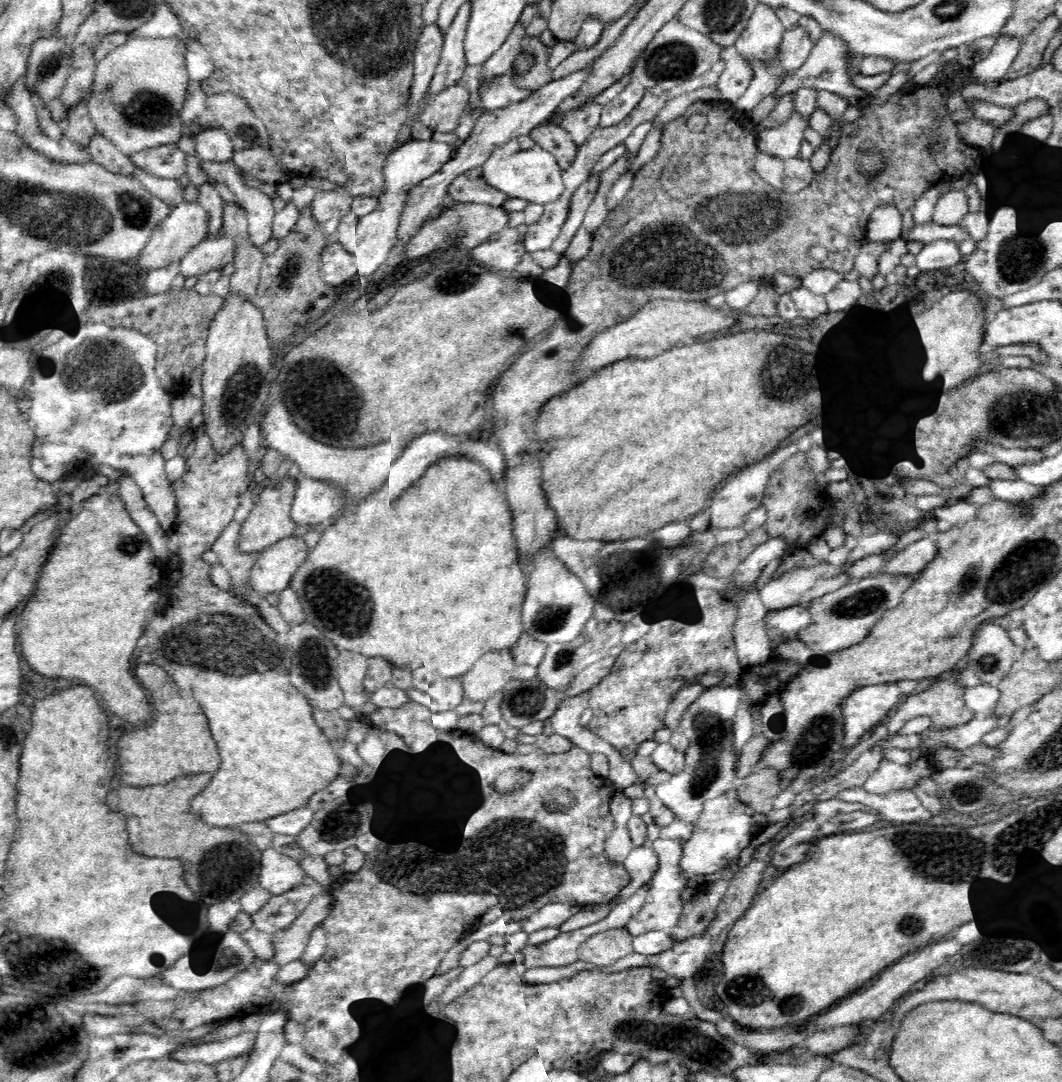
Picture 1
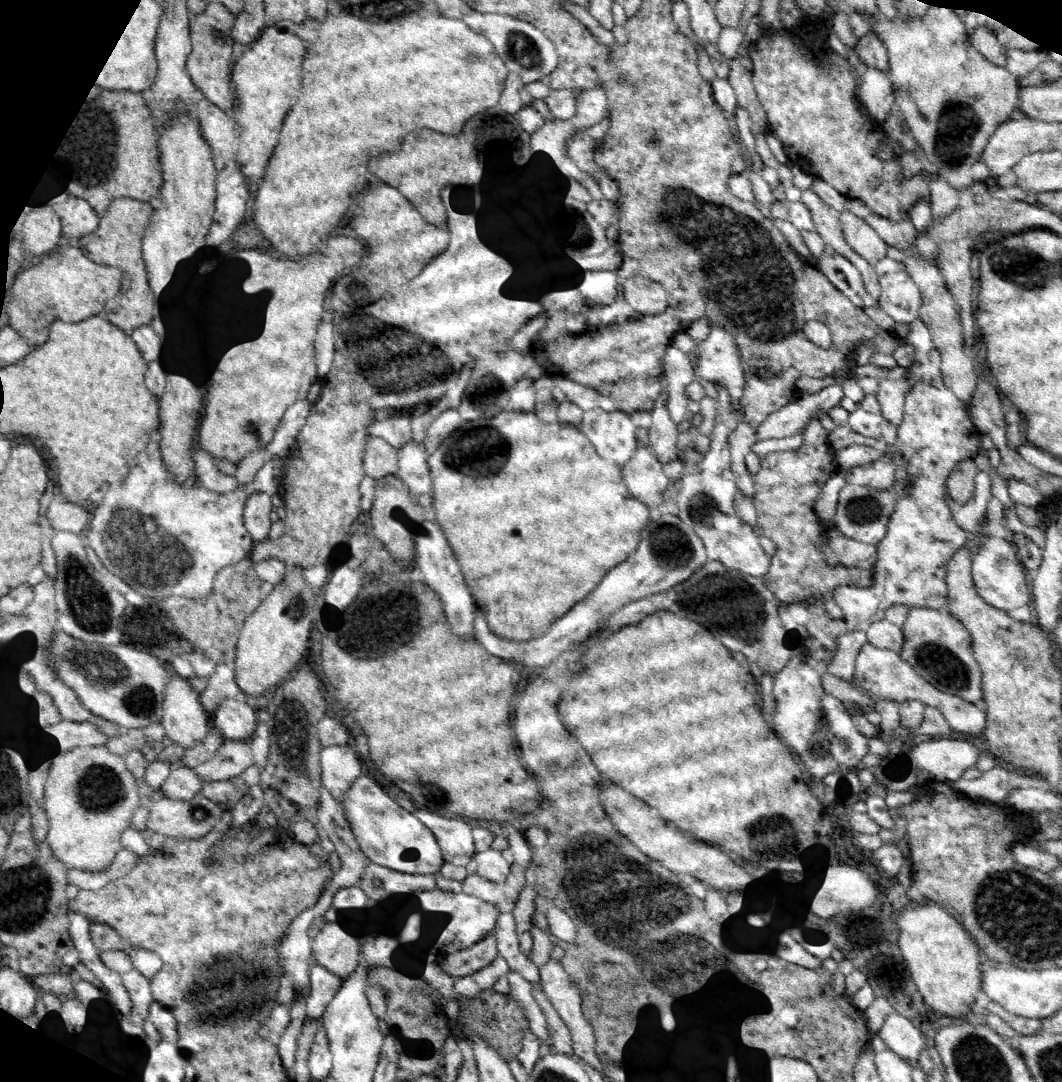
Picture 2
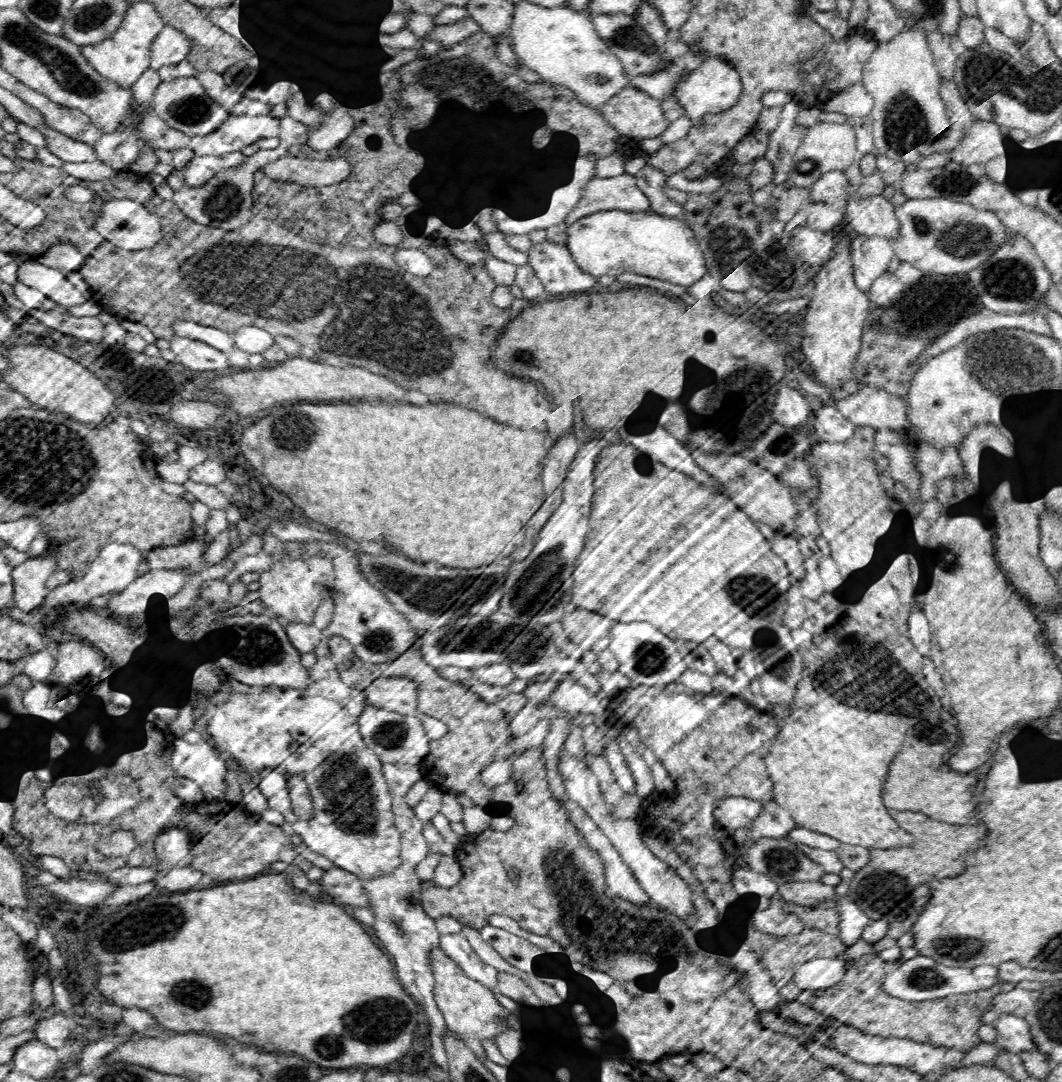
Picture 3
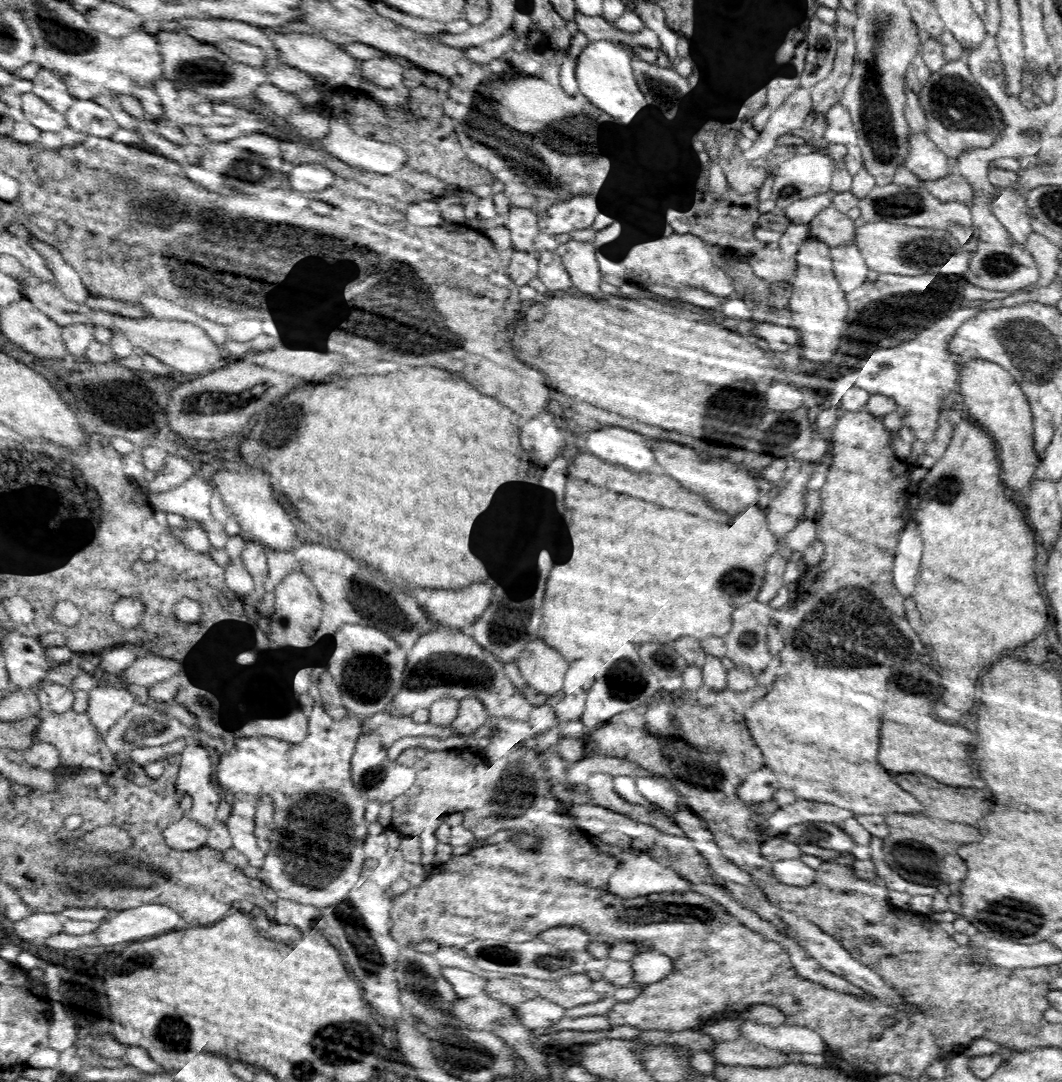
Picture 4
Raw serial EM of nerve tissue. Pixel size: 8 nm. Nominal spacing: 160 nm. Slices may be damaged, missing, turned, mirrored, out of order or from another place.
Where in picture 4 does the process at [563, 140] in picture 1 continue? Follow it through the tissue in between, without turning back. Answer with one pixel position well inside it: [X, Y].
[523, 222]

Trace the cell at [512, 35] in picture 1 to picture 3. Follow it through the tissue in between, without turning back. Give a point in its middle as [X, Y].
[490, 10]

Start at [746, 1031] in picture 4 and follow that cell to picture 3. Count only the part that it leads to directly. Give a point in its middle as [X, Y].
[732, 1081]

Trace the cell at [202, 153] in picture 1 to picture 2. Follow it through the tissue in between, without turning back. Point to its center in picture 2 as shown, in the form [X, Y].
[181, 784]

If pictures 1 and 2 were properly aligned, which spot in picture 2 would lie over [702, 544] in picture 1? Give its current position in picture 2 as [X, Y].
[776, 653]

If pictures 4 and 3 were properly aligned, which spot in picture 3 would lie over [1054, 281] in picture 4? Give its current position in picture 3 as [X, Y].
[1055, 296]

